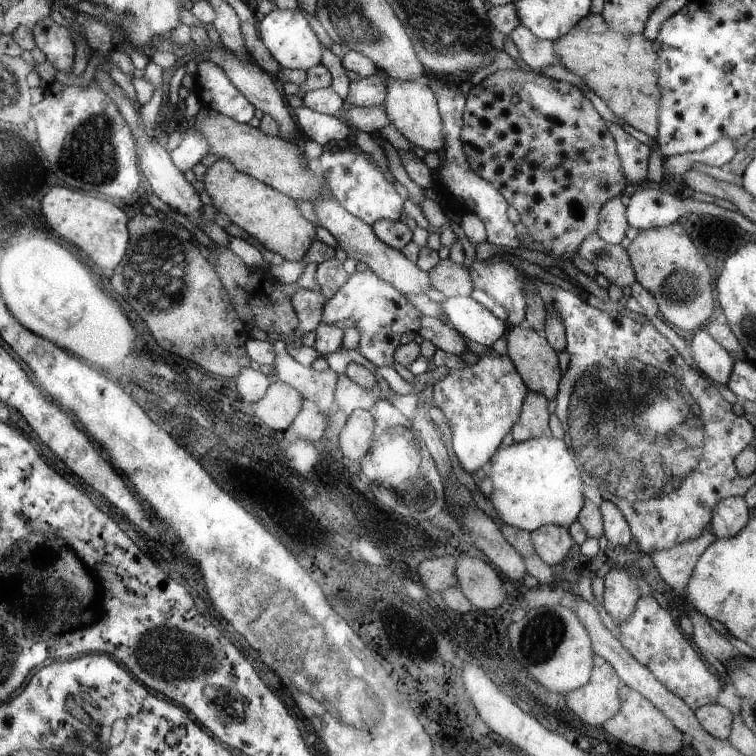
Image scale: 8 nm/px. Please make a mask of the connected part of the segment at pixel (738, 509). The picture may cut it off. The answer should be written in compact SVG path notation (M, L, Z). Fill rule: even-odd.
M727 497L714 506L713 521L709 523L708 529L717 539L734 538L736 534L746 528L748 520L750 520L750 510L743 498Z

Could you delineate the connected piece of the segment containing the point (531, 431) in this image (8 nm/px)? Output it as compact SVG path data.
M530 391L526 394L522 413L518 416L518 422L510 430L515 443L527 442L541 437L552 437L553 430L550 427L552 416L548 412L549 400L542 394Z

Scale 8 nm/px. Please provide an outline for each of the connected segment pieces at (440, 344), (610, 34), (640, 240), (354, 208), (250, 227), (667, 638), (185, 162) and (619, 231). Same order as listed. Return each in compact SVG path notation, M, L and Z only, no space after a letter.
M423 316L418 334L445 353L460 357L463 351L469 350L464 338L442 318Z
M576 27L565 37L554 41L554 46L556 46L556 54L560 56L560 65L576 74L578 78L582 78L588 89L604 100L609 110L613 112L613 119L643 132L654 141L658 138L658 126L660 126L658 114L661 112L662 100L662 88L658 86L660 61L650 40L646 39L642 33L619 34L617 31L608 29L603 34L597 34L584 32Z
M680 224L640 231L632 239L627 252L636 281L654 296L659 306L658 315L668 326L676 326L685 331L698 331L702 322L706 322L712 312L716 312L710 270L706 262L698 258L696 246Z
M353 146L341 152L319 153L315 159L335 200L350 214L372 226L378 220L399 220L403 214L403 200L395 186L380 172L369 154Z
M220 158L204 172L201 186L236 226L257 239L268 251L279 254L285 261L300 261L308 252L316 228L300 214L289 195L238 171L232 162Z
M641 596L635 604L631 619L616 623L622 632L620 642L630 654L638 659L672 694L676 694L695 711L704 705L716 703L720 694L720 680L700 660L690 642L682 636L672 616L662 608L657 596Z
M184 126L181 128L184 140L180 142L180 146L172 151L171 160L174 166L185 174L195 165L199 164L206 154L209 154L211 146L209 142L194 127Z
M614 196L609 202L602 206L602 211L598 217L599 224L596 234L606 243L612 245L620 245L626 230L628 230L629 222L626 222L626 208L620 202L622 196Z

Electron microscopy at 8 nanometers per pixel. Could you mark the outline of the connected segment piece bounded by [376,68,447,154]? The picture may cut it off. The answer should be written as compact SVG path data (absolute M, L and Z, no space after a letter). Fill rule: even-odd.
M376 68L376 76L386 80L386 99L384 110L391 124L411 143L432 153L444 152L446 131L443 127L440 106L430 86L423 81L404 81L392 78L386 70Z

